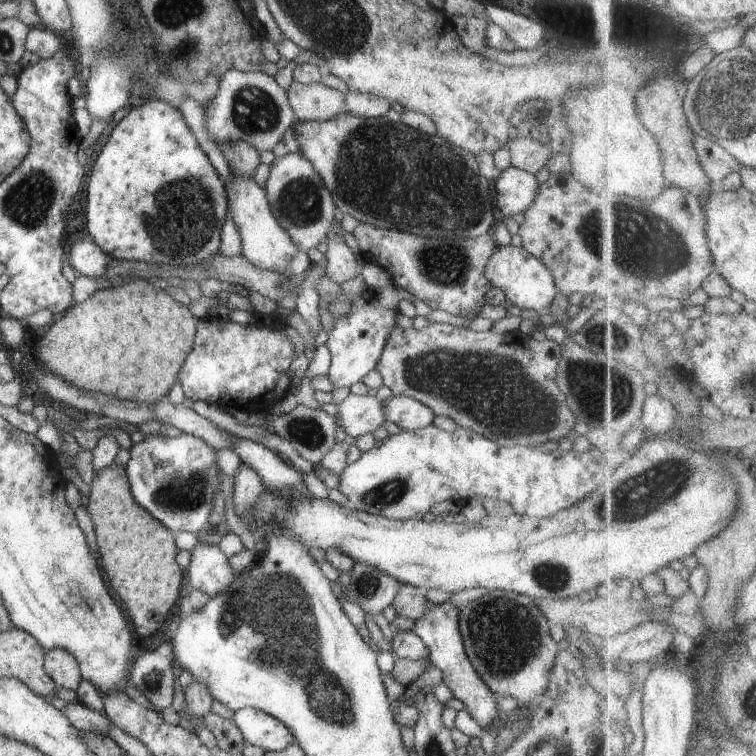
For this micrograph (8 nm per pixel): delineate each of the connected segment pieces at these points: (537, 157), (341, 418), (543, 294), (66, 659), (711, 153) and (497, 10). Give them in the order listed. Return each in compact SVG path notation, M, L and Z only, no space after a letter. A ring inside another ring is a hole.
M524 137L509 138L506 148L510 150L511 166L530 174L536 174L545 168L548 158L553 154L545 144Z
M350 393L338 403L338 414L334 417L336 426L341 424L347 438L356 440L384 424L384 401L375 396Z
M508 245L496 248L487 260L484 278L492 286L502 290L506 300L510 300L514 306L518 306L522 310L536 310L536 312L544 313L557 294L557 288L548 267L544 266L544 263L536 256L528 254L523 247Z
M54 648L46 651L44 670L59 688L76 690L83 681L76 658L64 648Z
M697 135L694 144L698 150L700 162L704 164L708 176L717 185L720 185L722 180L726 180L730 174L740 173L744 167L742 162L717 140L710 140L704 135Z
M497 5L485 6L488 21L501 26L518 49L534 50L544 40L544 28L540 23L508 8Z

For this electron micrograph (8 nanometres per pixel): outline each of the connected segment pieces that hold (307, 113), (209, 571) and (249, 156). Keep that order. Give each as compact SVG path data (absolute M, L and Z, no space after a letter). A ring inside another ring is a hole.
M292 81L287 92L298 121L324 122L346 113L346 94L323 83L305 85Z
M198 542L192 552L188 580L194 589L204 592L209 598L224 592L232 584L235 570L228 564L229 558L216 544Z
M244 140L224 144L219 149L224 154L224 158L227 160L229 169L234 176L250 176L250 178L253 178L256 168L262 163L260 151L254 149Z

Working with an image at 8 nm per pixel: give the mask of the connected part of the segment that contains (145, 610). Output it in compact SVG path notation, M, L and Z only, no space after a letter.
M115 463L94 475L87 512L95 528L100 566L122 600L130 624L141 639L156 634L180 598L183 584L183 569L176 563L179 549L174 543L175 534L134 500L126 469Z

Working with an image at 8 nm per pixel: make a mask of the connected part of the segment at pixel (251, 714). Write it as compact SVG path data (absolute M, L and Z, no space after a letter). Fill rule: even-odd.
M246 707L237 710L231 719L245 742L262 748L264 752L278 752L295 742L291 730L261 710Z

